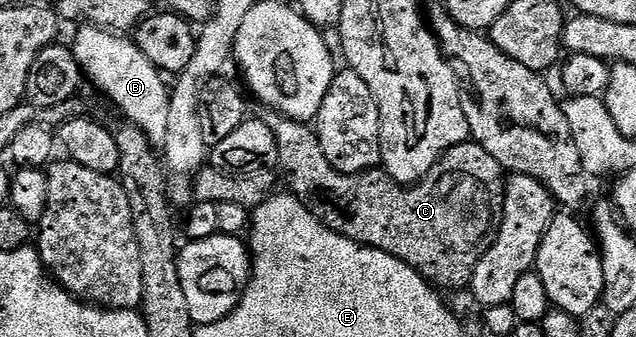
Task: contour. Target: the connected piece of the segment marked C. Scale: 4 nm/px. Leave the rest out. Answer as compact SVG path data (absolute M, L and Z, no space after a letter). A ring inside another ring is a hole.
M267 110L264 113L261 119L273 132L273 138L277 138L278 167L283 168L284 174L287 175L287 180L291 183L290 191L316 218L323 221L325 227L332 228L334 232L349 238L354 244L363 244L366 248L376 248L393 254L398 260L404 260L432 285L463 289L470 285L481 249L489 233L496 227L497 217L503 207L505 170L497 162L497 158L493 158L493 154L489 154L474 142L458 144L443 154L439 163L433 166L433 170L424 180L404 186L395 183L382 170L361 172L358 176L337 171L323 156L319 137L310 123L291 120L280 112ZM447 252L451 252L451 256L459 256L459 260L463 260L463 252L467 252L467 264L463 264L463 272L447 276L447 272L439 268L439 260L447 264Z

